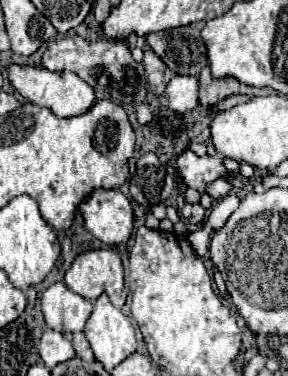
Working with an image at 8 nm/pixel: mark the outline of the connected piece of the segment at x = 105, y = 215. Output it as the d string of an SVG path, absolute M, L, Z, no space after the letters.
M96 190L82 204L86 230L104 244L126 244L132 234L132 206L120 190Z

